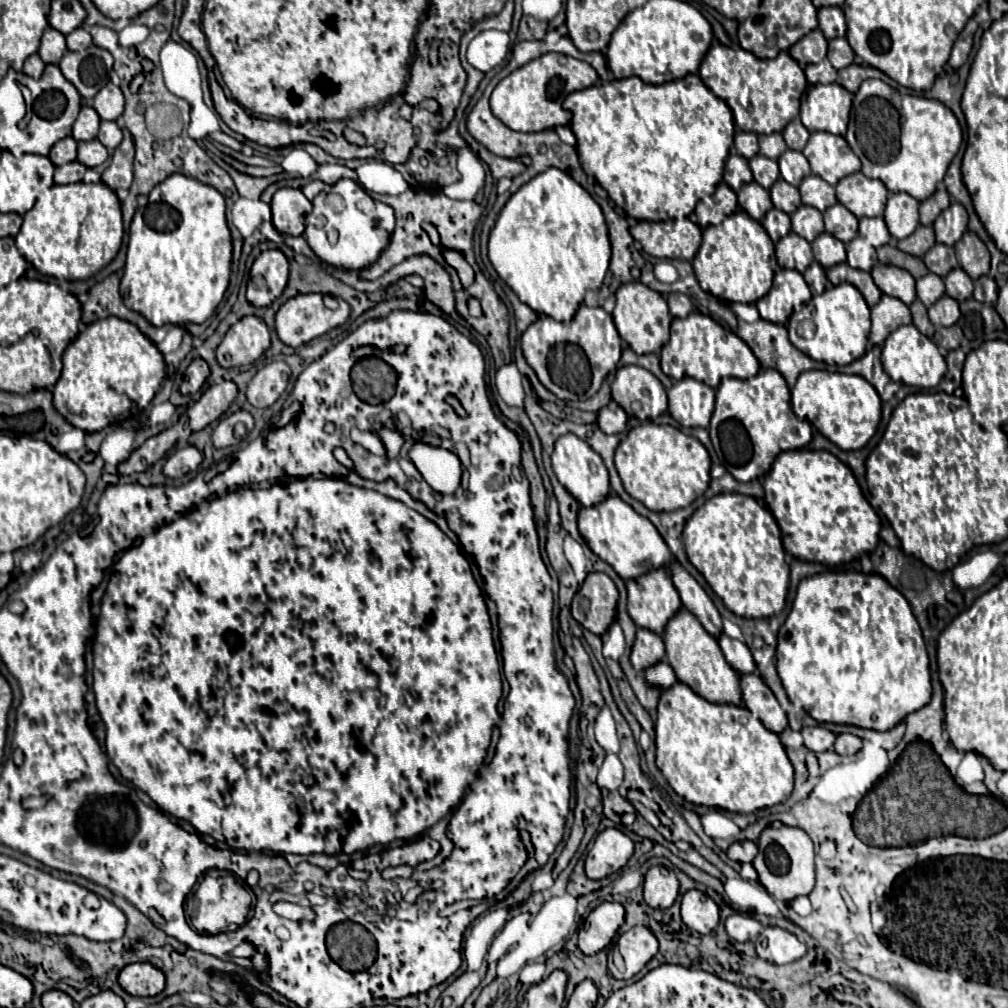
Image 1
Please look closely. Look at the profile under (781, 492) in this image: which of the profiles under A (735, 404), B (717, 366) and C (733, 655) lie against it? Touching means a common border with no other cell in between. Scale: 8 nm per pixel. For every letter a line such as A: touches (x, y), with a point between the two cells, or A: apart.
A: touches (773, 462)
B: apart
C: apart

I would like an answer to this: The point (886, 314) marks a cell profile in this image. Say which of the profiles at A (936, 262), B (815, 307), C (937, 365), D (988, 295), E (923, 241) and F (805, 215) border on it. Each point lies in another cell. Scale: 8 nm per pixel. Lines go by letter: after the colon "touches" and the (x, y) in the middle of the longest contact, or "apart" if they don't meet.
A: apart
B: touches (870, 326)
C: touches (894, 330)
D: apart
E: apart
F: apart

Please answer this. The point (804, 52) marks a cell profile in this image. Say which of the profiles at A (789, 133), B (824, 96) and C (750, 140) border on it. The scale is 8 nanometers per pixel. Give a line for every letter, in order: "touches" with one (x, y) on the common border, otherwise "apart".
A: apart
B: apart
C: apart

